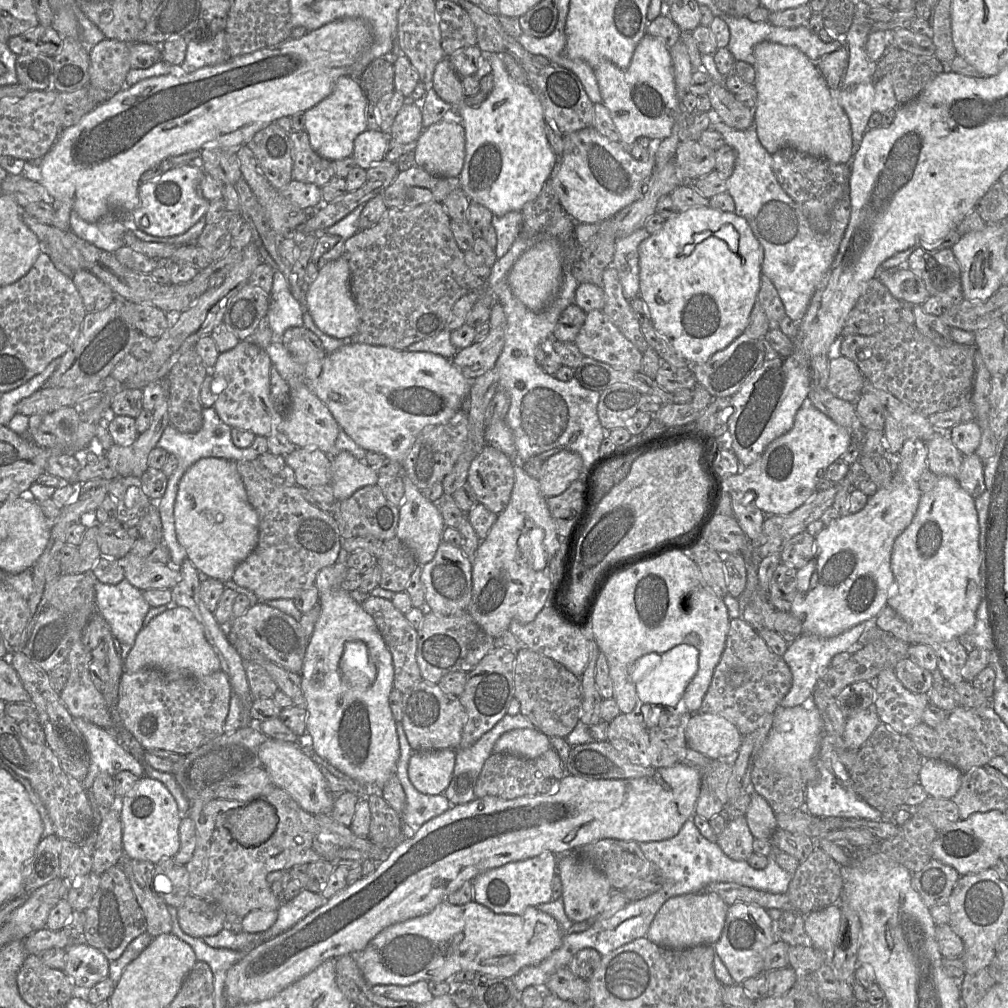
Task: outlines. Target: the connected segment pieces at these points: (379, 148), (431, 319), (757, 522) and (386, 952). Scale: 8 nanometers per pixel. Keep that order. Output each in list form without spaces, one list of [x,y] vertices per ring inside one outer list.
[[[366,129],[360,133],[354,140],[352,154],[356,165],[367,170],[372,165],[384,160],[384,153],[389,140],[389,135],[383,133],[380,129]]]
[[[440,202],[387,209],[375,226],[360,230],[344,241],[343,256],[351,272],[350,290],[360,318],[358,330],[349,341],[404,350],[415,342],[440,333],[456,301],[472,290],[485,288],[486,280],[473,274],[467,266],[450,222],[451,218]]]
[[[748,491],[745,494],[731,494],[731,504],[734,517],[741,529],[755,547],[758,547],[762,543],[766,514],[753,504],[755,496],[753,491]]]
[[[475,900],[463,905],[443,901],[425,914],[385,928],[354,958],[370,986],[408,986],[418,981],[450,981],[454,974],[462,970],[492,977],[512,978],[523,968],[547,958],[561,945],[563,936],[558,922],[536,906],[527,907],[521,914],[497,914]]]

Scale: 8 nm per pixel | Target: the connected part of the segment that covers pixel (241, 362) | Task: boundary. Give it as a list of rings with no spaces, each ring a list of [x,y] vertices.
[[[241,340],[231,350],[219,353],[211,369],[214,378],[211,390],[217,395],[213,408],[224,423],[231,428],[250,431],[255,436],[268,437],[279,431],[284,417],[270,397],[271,367],[270,358],[265,350],[251,341]]]

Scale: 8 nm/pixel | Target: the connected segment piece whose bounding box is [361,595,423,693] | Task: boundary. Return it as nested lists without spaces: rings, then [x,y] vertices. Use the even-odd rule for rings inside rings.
[[[369,595],[369,597],[361,603],[361,606],[365,612],[374,619],[386,646],[391,652],[394,665],[394,689],[404,693],[423,680],[416,659],[418,647],[417,630],[411,626],[405,615],[401,613],[391,601],[385,598]]]

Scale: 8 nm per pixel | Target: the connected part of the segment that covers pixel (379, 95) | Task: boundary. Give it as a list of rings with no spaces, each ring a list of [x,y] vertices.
[[[385,57],[373,60],[359,77],[359,83],[370,104],[376,104],[394,91],[394,66]]]

